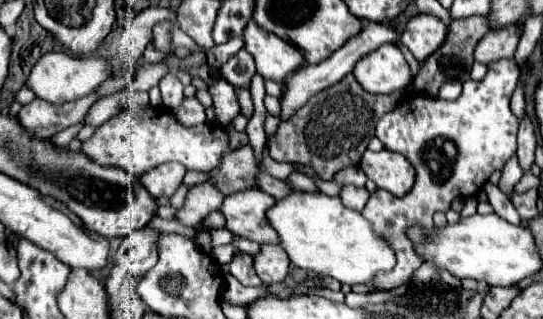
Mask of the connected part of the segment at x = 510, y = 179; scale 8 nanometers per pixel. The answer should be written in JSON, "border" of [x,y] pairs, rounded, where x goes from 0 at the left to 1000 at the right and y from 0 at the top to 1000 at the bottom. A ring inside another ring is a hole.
{"border":[[[945,486],[934,511],[930,511],[930,530],[926,530],[926,549],[923,549],[923,567],[919,567],[919,592],[926,605],[937,605],[945,592],[945,580],[963,555],[963,524],[956,517],[952,492]]]}

